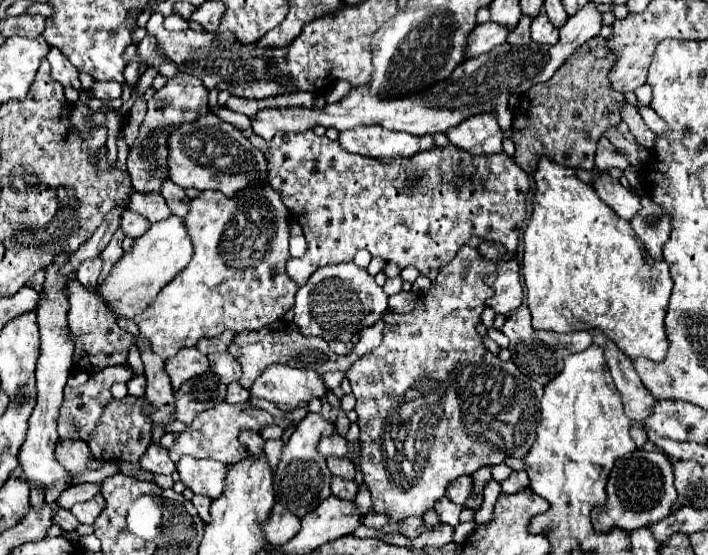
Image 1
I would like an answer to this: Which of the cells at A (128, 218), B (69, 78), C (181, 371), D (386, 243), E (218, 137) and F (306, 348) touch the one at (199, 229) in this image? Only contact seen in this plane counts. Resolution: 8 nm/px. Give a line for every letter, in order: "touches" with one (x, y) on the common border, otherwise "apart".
A: apart
B: apart
C: touches (179, 350)
D: touches (281, 200)
E: touches (234, 195)
F: touches (259, 328)

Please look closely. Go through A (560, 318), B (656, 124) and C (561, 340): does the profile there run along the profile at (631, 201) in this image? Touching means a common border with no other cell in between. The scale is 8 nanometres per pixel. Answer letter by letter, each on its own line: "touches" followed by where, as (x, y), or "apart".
A: touches (607, 204)
B: apart
C: apart

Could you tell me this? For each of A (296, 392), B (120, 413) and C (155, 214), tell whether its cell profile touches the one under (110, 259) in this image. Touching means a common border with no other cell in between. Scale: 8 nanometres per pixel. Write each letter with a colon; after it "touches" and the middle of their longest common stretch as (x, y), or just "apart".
A: apart
B: apart
C: apart

